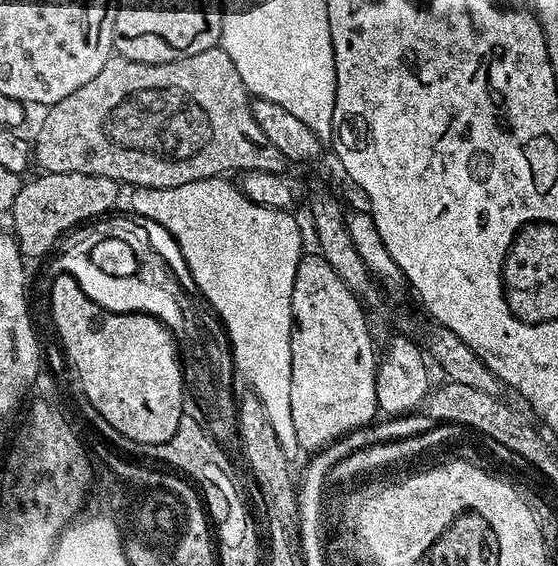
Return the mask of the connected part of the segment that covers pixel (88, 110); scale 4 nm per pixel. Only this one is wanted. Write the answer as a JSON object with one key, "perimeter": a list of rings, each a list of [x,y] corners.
{"perimeter":[[[220,47],[200,51],[200,55],[192,55],[184,59],[176,59],[172,63],[136,63],[132,59],[112,55],[108,63],[104,63],[100,75],[92,79],[89,83],[84,83],[84,87],[72,91],[72,95],[60,99],[60,103],[49,106],[45,110],[46,118],[42,121],[42,126],[38,129],[38,138],[32,141],[32,157],[39,165],[42,173],[79,173],[80,175],[100,175],[104,179],[112,179],[129,187],[152,187],[153,189],[163,189],[164,187],[184,187],[184,183],[196,183],[200,179],[209,177],[220,177],[223,175],[235,175],[247,173],[248,171],[272,171],[273,173],[286,173],[288,160],[280,153],[279,148],[264,135],[260,127],[253,118],[252,98],[250,92],[244,87],[244,79],[240,79],[236,66],[232,64],[232,59]]]}

